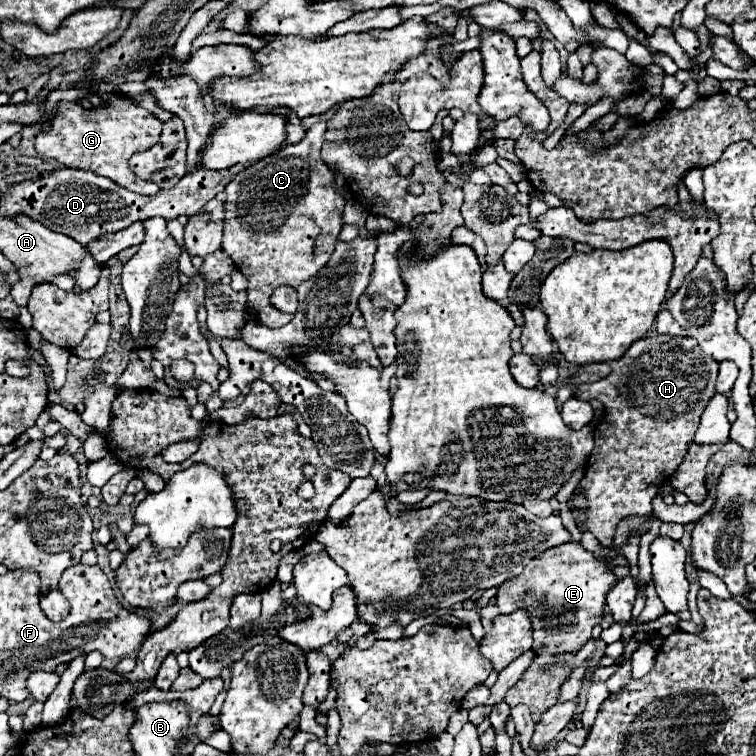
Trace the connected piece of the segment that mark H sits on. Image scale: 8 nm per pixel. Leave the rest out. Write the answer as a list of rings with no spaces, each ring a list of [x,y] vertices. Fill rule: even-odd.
[[[650,334],[636,340],[626,354],[620,360],[610,362],[610,366],[612,374],[608,374],[604,380],[576,388],[576,396],[580,400],[600,400],[606,414],[594,432],[594,450],[586,464],[586,472],[574,490],[574,496],[586,496],[586,514],[578,514],[578,510],[572,508],[576,526],[592,532],[606,546],[614,546],[614,534],[620,520],[626,516],[650,516],[652,498],[664,484],[668,484],[670,476],[682,464],[688,446],[694,442],[700,416],[710,398],[716,394],[718,376],[718,362],[704,354],[694,338],[670,334]]]

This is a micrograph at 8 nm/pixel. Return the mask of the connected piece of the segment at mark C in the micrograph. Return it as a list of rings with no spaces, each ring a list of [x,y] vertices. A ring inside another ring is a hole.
[[[326,122],[314,124],[302,142],[284,146],[272,156],[246,166],[224,190],[228,198],[222,250],[248,278],[246,306],[268,328],[280,328],[294,318],[294,314],[274,310],[270,294],[282,284],[298,288],[306,278],[318,274],[330,260],[344,226],[342,210],[346,200],[336,188],[334,172],[320,158],[324,132]]]

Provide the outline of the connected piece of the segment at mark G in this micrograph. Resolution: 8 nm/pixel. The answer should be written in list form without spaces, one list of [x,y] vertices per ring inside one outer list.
[[[90,94],[78,102],[60,102],[58,114],[52,122],[52,130],[36,136],[36,152],[44,158],[52,158],[68,168],[86,168],[100,176],[110,178],[114,184],[136,192],[152,196],[160,188],[152,182],[136,178],[128,166],[132,154],[150,150],[162,132],[162,122],[142,106],[126,98],[116,98],[118,106],[106,106],[106,94]]]

